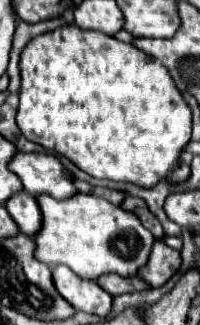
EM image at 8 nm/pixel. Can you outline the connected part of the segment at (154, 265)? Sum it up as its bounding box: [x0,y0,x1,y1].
[139,243,181,287]

